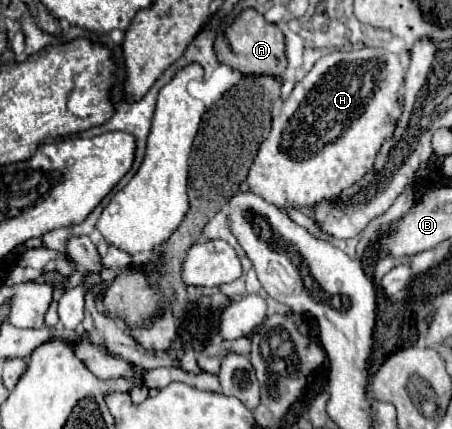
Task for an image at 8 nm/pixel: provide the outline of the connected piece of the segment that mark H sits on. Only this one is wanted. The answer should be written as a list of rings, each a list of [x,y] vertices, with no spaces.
[[[381,48],[363,50],[337,50],[321,58],[311,72],[295,84],[289,98],[283,102],[281,116],[273,120],[273,128],[255,156],[249,170],[249,190],[263,200],[279,206],[307,206],[313,208],[321,198],[333,198],[341,190],[349,188],[357,178],[363,178],[375,162],[377,150],[393,134],[393,126],[401,116],[397,104],[397,92],[403,84],[403,68],[397,54]]]

